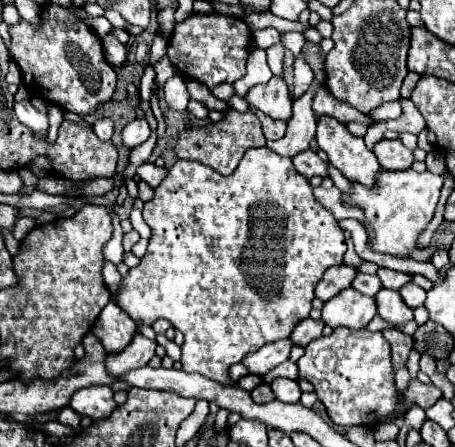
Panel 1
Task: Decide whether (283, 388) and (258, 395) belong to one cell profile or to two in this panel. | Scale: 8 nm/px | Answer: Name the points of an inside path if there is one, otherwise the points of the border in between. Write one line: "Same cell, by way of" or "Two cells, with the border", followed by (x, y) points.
Two cells, with the border (270, 385), (276, 398)

